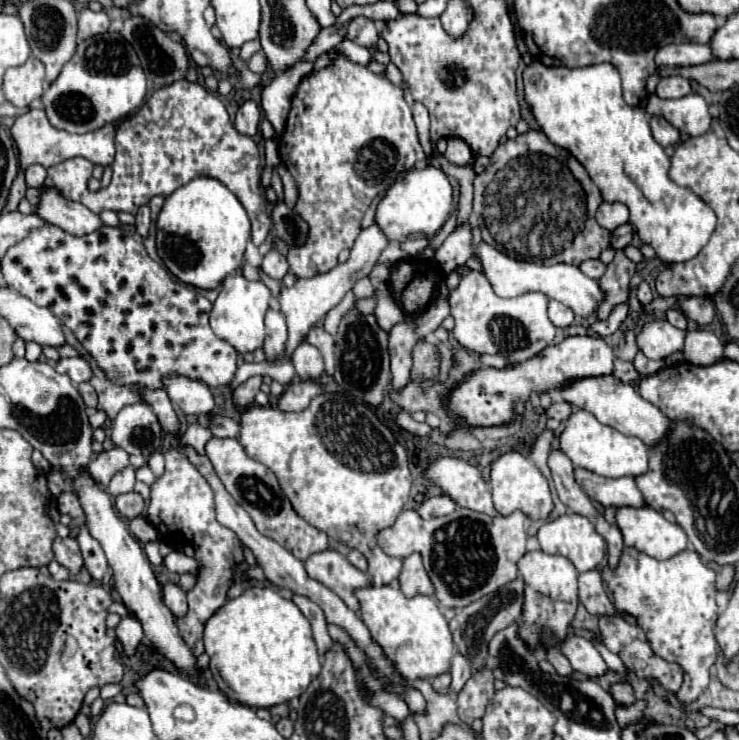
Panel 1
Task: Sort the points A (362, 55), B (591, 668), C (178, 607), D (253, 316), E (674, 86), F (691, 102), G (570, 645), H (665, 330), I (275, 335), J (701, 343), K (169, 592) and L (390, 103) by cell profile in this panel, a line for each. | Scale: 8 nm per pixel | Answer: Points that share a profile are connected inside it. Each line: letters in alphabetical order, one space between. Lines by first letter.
A
B G
C K
D
E
F
H
I
J
L

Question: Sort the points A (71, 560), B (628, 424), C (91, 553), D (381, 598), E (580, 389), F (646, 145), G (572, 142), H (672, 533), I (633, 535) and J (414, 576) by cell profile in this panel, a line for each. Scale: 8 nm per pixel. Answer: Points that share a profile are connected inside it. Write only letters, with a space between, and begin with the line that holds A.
A
B E
C
D
F G
H I
J

